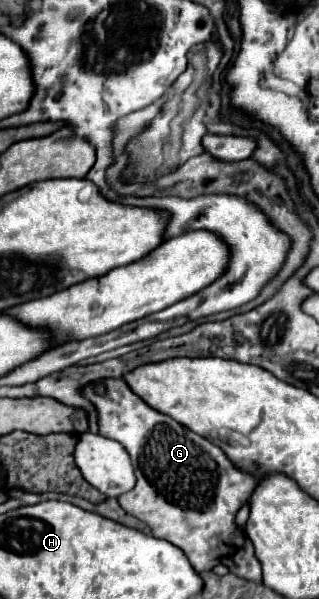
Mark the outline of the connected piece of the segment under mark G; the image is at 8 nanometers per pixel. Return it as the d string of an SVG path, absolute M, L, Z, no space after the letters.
M110 378L110 380L106 380L106 388L108 388L106 394L98 396L98 394L94 394L92 386L88 384L82 388L82 396L86 396L98 410L100 434L120 442L126 448L126 452L130 454L130 462L132 462L134 474L136 474L136 486L134 486L134 490L118 496L118 504L128 514L146 522L150 526L154 538L160 538L160 540L166 540L166 542L178 546L186 554L186 558L190 560L190 564L196 572L212 570L212 560L220 558L226 562L230 572L234 572L246 580L262 582L262 570L260 570L260 562L254 558L254 548L245 535L244 529L236 528L236 524L234 524L236 512L250 500L250 494L256 486L254 476L236 468L228 460L228 456L210 440L202 438L200 434L194 434L192 430L184 428L170 416L150 408L144 400L140 400L134 392L130 392L130 388L124 380Z

